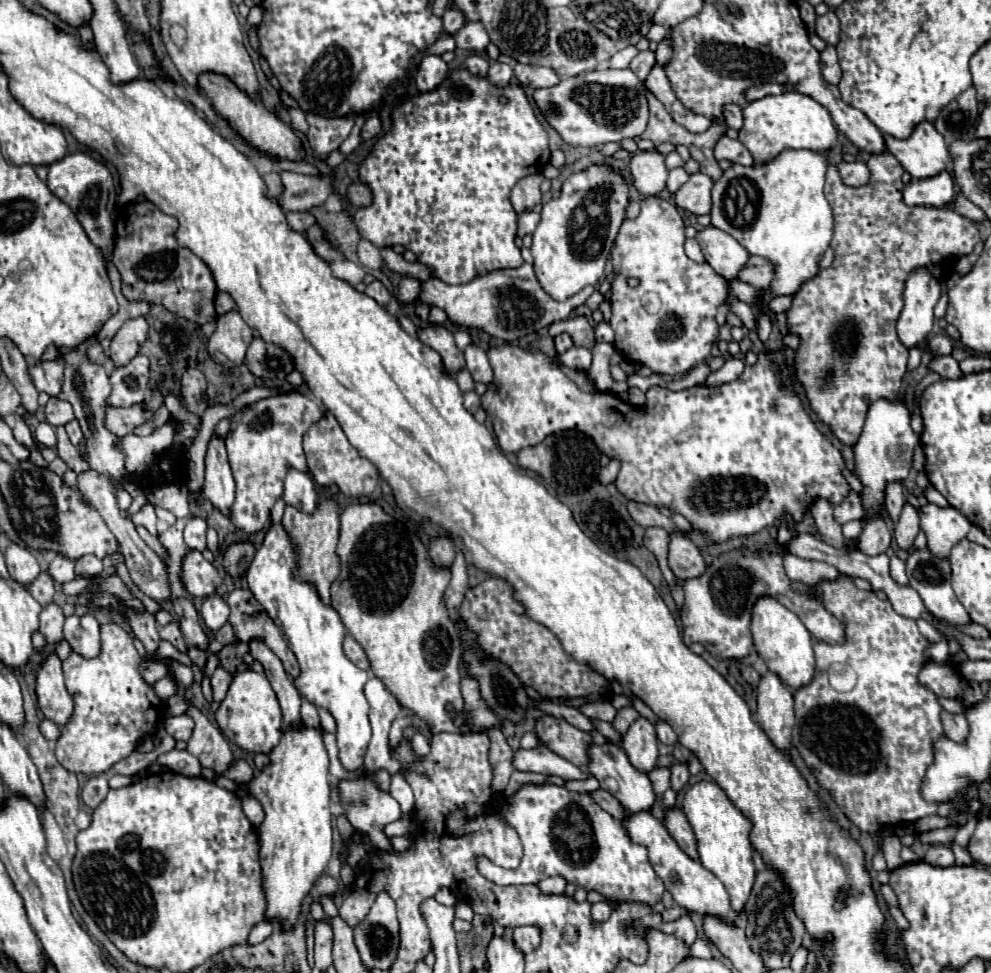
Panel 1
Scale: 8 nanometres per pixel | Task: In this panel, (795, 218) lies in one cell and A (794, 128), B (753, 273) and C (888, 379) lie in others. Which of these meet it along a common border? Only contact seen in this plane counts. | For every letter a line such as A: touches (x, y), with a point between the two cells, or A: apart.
A: touches (792, 149)
B: touches (769, 264)
C: touches (830, 206)

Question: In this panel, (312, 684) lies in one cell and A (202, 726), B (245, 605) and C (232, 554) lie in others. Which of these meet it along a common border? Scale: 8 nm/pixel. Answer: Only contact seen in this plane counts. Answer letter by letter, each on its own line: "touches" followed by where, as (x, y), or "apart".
A: apart
B: touches (279, 630)
C: touches (252, 560)

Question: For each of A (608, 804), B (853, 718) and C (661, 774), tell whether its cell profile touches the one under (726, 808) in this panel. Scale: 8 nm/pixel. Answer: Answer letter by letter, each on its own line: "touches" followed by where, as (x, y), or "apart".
A: apart
B: apart
C: apart

